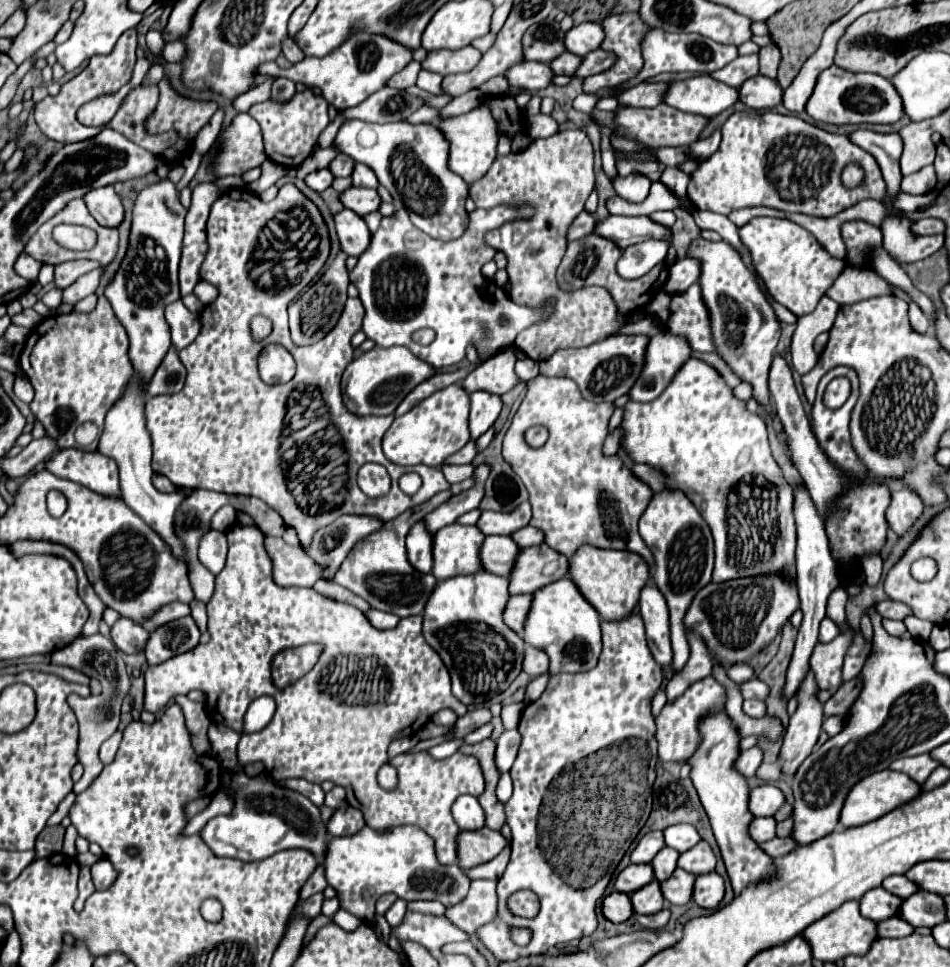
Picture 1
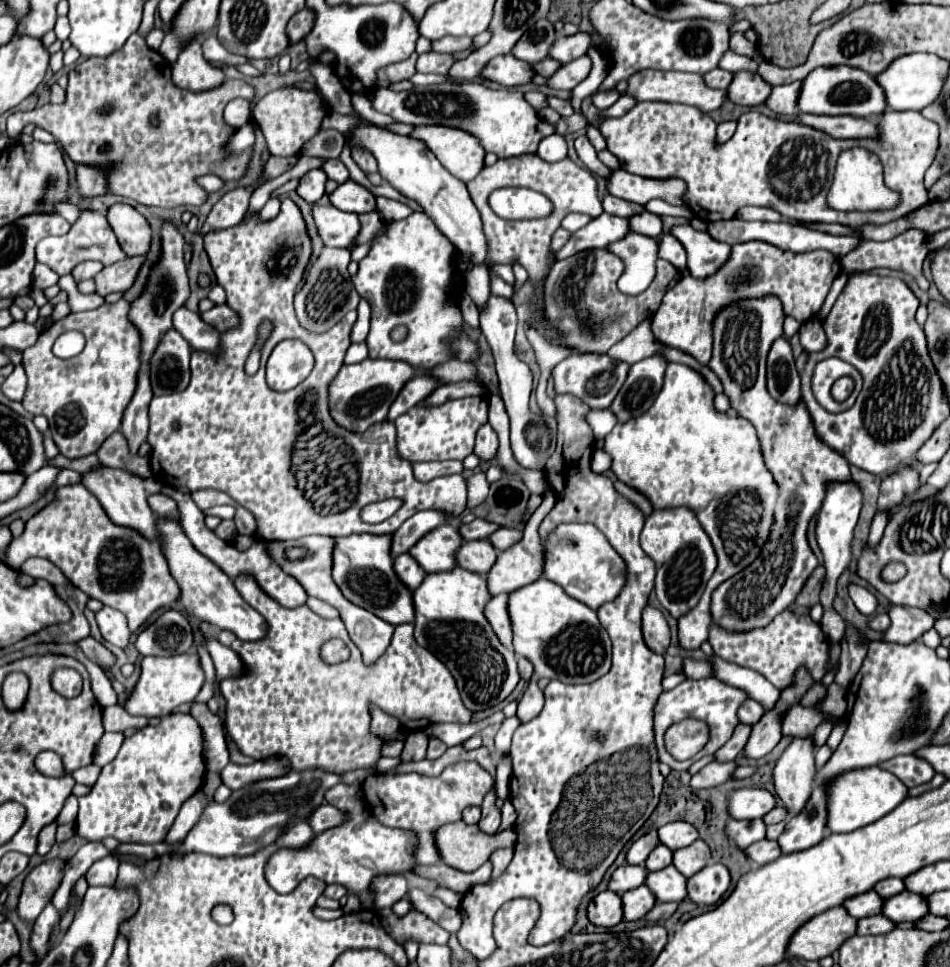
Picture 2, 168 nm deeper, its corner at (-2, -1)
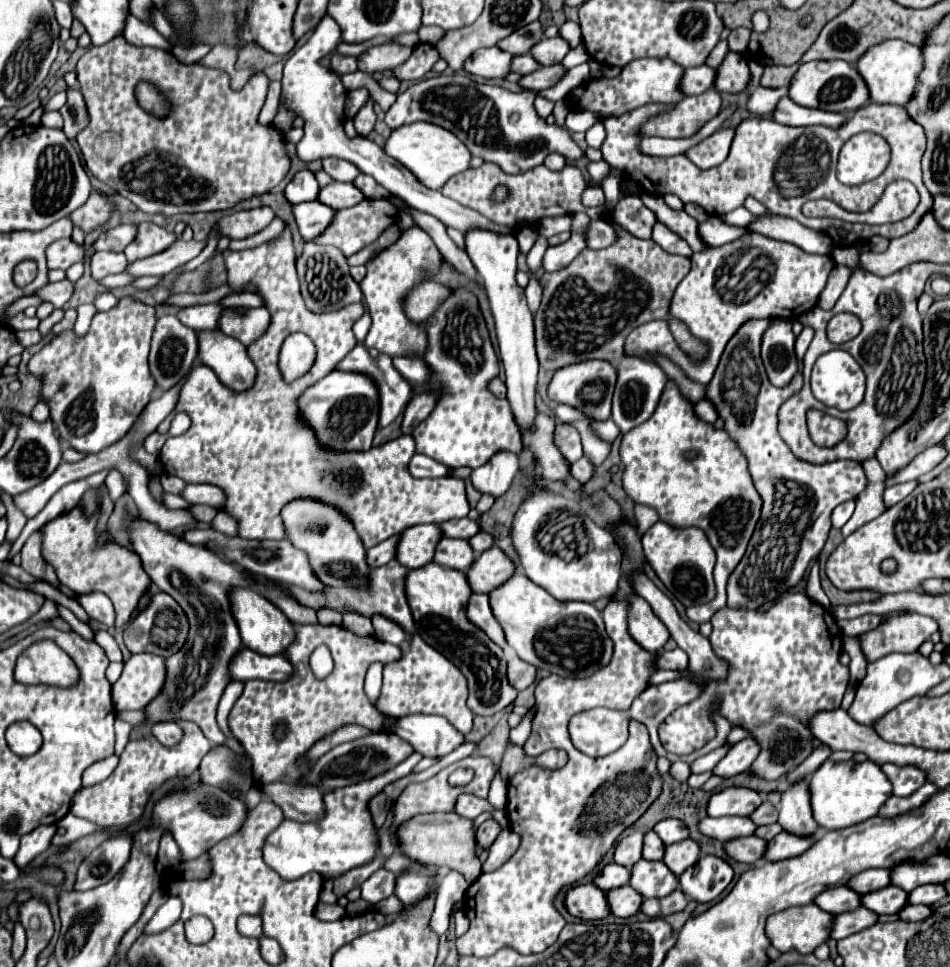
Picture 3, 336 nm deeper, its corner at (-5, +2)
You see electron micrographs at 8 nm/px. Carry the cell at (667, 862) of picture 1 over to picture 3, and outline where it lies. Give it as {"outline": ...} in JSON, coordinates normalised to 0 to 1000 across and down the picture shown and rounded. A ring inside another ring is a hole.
{"outline":[[[683,859],[679,863],[679,874],[677,874],[677,886],[681,890],[696,890],[700,884],[700,872],[692,866],[692,861]]]}

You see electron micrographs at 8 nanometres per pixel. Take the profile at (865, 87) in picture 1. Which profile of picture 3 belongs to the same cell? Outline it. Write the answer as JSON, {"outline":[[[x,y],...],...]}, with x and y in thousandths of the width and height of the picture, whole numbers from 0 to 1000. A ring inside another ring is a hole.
{"outline":[[[854,63],[843,67],[839,80],[835,80],[831,90],[831,100],[845,111],[866,113],[866,115],[902,115],[915,107],[913,86],[906,82],[906,75],[889,63]]]}

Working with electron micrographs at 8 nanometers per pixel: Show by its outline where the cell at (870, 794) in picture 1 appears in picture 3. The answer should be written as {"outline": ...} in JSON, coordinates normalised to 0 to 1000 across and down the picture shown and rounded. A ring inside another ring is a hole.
{"outline":[[[868,787],[854,804],[852,808],[854,816],[854,837],[858,849],[877,859],[877,857],[889,857],[898,855],[906,849],[919,847],[925,837],[932,832],[932,828],[940,822],[940,812],[936,804],[929,799],[929,795],[919,789],[919,787],[887,787],[887,789],[877,789]]]}

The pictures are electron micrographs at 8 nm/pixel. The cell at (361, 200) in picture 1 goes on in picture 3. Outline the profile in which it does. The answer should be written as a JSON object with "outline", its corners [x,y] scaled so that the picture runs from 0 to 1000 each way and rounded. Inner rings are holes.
{"outline":[[[351,187],[348,191],[340,193],[338,200],[336,200],[336,208],[351,214],[351,216],[372,214],[372,212],[384,208],[384,206],[386,204],[372,189],[355,189],[355,187]]]}

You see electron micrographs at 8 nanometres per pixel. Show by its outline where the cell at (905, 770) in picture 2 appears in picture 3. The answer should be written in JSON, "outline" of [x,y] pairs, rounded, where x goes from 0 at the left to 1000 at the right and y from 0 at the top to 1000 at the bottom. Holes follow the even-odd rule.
{"outline":[[[932,789],[927,795],[940,808],[940,822],[946,824],[955,824],[976,808],[976,799],[963,791],[946,793],[942,789]]]}

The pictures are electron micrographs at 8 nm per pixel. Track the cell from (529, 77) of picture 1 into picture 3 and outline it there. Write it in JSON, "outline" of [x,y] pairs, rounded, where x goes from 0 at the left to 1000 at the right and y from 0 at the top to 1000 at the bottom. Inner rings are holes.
{"outline":[[[525,49],[504,51],[494,63],[489,63],[489,73],[511,82],[532,82],[538,75],[538,55]]]}

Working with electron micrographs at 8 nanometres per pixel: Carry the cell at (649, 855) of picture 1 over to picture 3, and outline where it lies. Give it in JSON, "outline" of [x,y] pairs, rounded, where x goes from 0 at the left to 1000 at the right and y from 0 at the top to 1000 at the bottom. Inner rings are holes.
{"outline":[[[677,861],[656,866],[647,878],[647,892],[666,897],[677,886]]]}

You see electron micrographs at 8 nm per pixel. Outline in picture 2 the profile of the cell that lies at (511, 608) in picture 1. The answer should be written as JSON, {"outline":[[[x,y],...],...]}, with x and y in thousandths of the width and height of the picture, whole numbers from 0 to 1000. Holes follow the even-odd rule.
{"outline":[[[524,614],[514,620],[512,641],[520,649],[520,656],[524,658],[526,666],[533,670],[539,670],[539,649],[537,649],[537,639],[533,631],[533,614]]]}

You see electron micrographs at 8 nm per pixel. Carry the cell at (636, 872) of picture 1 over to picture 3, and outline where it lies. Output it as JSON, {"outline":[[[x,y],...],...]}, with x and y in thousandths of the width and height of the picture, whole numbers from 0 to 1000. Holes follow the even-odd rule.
{"outline":[[[641,892],[641,895],[633,901],[633,905],[626,907],[624,913],[626,913],[631,919],[635,919],[635,921],[643,921],[643,919],[649,919],[649,917],[660,915],[662,909],[664,909],[664,901],[662,901],[660,897],[649,895],[649,892]]]}

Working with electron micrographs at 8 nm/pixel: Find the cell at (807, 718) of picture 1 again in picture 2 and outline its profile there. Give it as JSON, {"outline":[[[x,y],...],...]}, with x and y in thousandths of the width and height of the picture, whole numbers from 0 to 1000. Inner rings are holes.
{"outline":[[[855,763],[834,765],[815,794],[815,813],[819,825],[832,844],[838,844],[853,827],[857,815],[857,769]]]}

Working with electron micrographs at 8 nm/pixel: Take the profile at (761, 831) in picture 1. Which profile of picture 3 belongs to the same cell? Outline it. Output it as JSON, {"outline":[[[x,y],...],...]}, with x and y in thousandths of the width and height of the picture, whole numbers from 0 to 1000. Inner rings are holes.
{"outline":[[[744,845],[742,849],[738,849],[738,861],[757,868],[761,872],[778,866],[788,866],[795,861],[795,857],[797,853],[788,845],[757,845],[757,847]]]}

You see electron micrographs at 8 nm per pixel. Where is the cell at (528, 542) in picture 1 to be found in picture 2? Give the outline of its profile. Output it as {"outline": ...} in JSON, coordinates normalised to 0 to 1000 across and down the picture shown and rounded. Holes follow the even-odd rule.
{"outline":[[[524,546],[520,552],[516,552],[516,563],[522,569],[533,569],[539,563],[543,563],[549,556],[549,548],[535,548],[535,546]]]}

